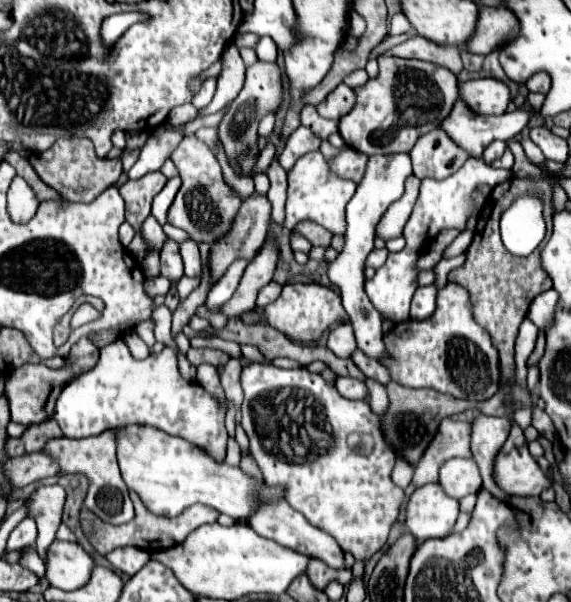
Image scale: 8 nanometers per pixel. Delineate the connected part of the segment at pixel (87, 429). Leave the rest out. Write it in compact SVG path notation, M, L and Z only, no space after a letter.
M122 339L100 349L98 363L72 383L68 383L58 401L54 419L62 433L70 439L100 435L108 429L126 425L152 425L170 435L178 435L202 451L210 453L216 461L226 457L226 417L228 405L218 403L202 385L186 381L178 371L177 350L164 347L158 355L150 353L138 361L130 355Z

